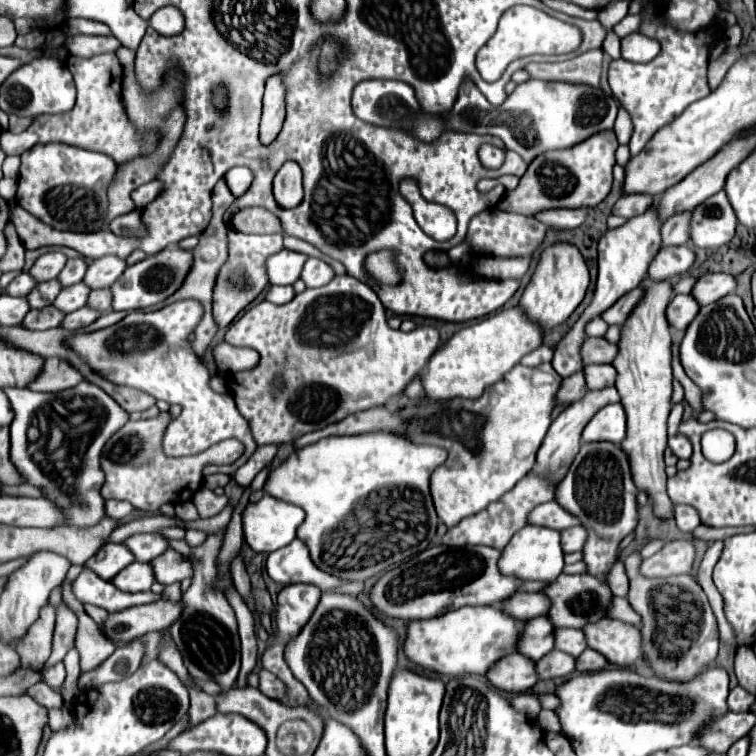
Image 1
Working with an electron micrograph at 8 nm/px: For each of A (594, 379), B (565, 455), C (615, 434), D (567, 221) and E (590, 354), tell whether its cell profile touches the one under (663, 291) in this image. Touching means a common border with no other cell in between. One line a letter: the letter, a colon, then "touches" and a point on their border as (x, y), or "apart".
A: touches (616, 373)
B: touches (618, 393)
C: touches (626, 422)
D: apart
E: touches (616, 354)

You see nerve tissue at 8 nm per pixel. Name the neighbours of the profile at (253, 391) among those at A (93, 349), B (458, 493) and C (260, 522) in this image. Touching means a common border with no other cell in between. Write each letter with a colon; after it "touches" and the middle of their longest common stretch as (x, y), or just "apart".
A: touches (244, 417)
B: touches (339, 421)
C: apart

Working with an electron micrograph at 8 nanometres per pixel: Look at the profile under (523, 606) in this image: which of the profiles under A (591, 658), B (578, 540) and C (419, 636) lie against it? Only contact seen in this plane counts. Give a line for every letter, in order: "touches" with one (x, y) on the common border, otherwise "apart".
A: apart
B: apart
C: touches (512, 615)

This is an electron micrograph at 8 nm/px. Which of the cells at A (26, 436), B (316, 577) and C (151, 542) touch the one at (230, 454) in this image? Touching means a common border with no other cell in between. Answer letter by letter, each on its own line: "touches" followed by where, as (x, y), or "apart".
A: touches (100, 456)
B: apart
C: apart

